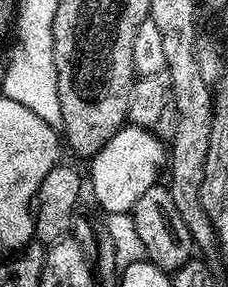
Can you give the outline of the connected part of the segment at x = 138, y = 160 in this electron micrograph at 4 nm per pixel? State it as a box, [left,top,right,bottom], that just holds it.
[89,124,169,213]

